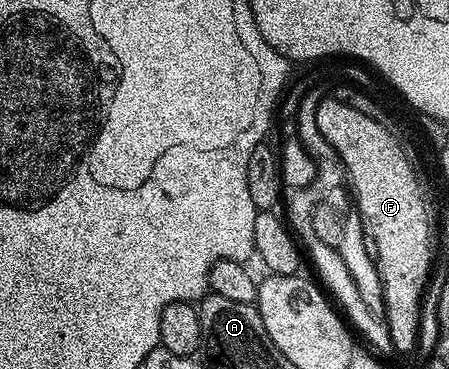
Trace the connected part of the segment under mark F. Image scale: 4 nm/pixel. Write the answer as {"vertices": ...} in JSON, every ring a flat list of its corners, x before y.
{"vertices":[[327,97,318,105,317,123,319,132,341,159,351,198,374,252,384,290,384,319,392,346,397,352,415,352,420,335,421,300,429,286,428,270,432,267,433,224,424,216,416,199,416,188,421,180,416,177,416,171,399,143,401,140,374,121,374,117,358,113,358,109,338,98]]}

